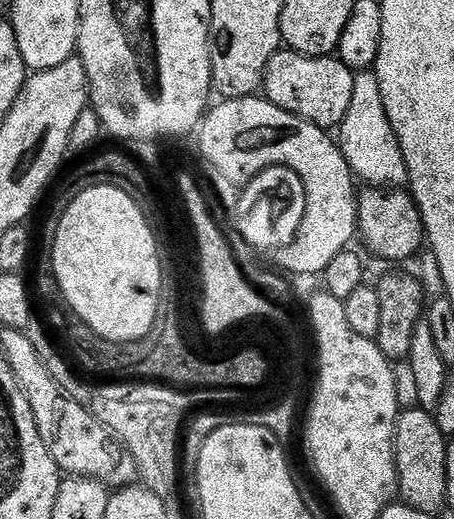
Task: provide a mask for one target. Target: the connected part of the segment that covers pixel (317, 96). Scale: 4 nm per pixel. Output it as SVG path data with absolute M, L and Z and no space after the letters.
M279 51L265 69L263 93L283 111L302 117L323 130L333 131L347 115L347 107L351 107L354 76L355 73L336 56L305 57L301 53Z

